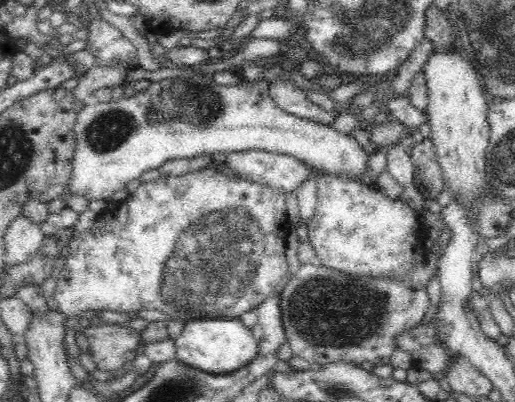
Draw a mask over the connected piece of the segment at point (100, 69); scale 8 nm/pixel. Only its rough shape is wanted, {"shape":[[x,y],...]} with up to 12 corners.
{"shape":[[93,65],[78,76],[74,98],[84,103],[126,80],[129,65]]}

